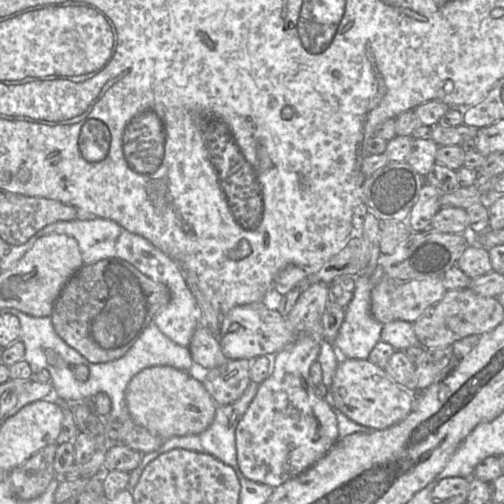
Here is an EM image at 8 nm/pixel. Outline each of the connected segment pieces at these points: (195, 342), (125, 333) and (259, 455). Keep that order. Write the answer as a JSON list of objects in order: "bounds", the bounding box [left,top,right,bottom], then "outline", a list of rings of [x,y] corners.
[{"bounds":[188,326,229,371],"outline":[[[198,326],[188,345],[194,365],[202,371],[218,367],[229,360],[223,354],[217,336]]]},{"bounds":[50,258,170,363],"outline":[[[107,258],[84,265],[68,280],[56,299],[50,315],[57,335],[91,363],[104,363],[124,356],[155,315],[170,300],[169,289],[140,272],[131,263]]]},{"bounds":[235,335,337,487],"outline":[[[299,335],[290,346],[276,353],[271,374],[259,385],[258,391],[247,408],[235,431],[238,466],[243,475],[254,482],[278,487],[290,478],[304,472],[320,460],[337,442],[337,418],[325,399],[315,393],[309,378],[310,367],[317,360],[321,339]]]}]

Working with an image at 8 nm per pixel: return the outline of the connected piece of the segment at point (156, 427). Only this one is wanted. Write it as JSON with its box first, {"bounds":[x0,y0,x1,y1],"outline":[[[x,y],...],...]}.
{"bounds":[125,366,217,439],"outline":[[[151,366],[138,372],[126,387],[125,400],[132,420],[163,439],[203,432],[213,422],[217,408],[200,379],[171,366]]]}

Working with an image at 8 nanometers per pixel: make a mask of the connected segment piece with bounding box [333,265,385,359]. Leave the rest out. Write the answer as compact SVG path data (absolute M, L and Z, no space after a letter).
M378 265L371 276L356 275L354 295L345 308L345 319L333 341L333 345L340 350L345 358L368 359L374 346L381 340L383 324L371 314L371 290L384 277L383 267Z

